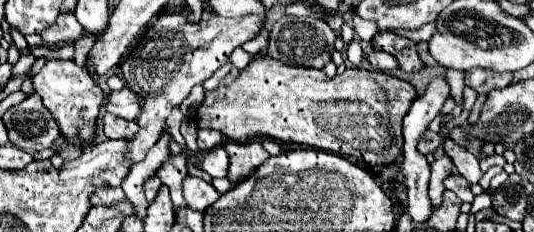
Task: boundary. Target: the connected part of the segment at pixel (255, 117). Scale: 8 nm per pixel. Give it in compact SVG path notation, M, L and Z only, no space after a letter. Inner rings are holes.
M268 55L254 57L240 75L226 87L204 93L204 101L196 109L198 129L216 129L234 141L250 141L256 135L270 137L284 143L300 143L336 155L350 155L366 161L368 165L388 165L402 155L402 117L416 99L416 91L410 83L358 67L348 67L342 75L326 77L322 69L284 65Z

